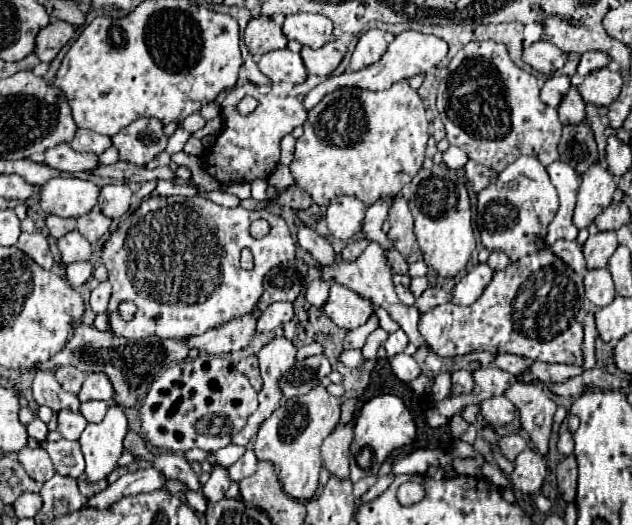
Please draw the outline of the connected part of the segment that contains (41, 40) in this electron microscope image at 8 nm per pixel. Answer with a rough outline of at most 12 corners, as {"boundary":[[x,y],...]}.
{"boundary":[[52,20],[36,34],[36,56],[52,62],[74,36],[68,22]]}

